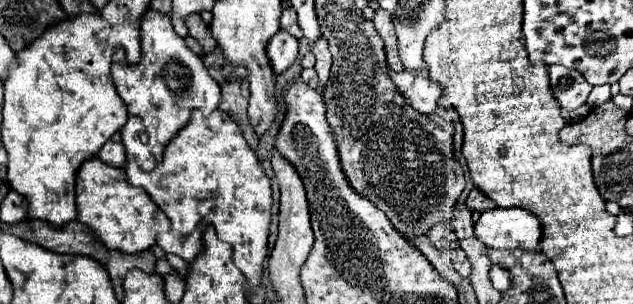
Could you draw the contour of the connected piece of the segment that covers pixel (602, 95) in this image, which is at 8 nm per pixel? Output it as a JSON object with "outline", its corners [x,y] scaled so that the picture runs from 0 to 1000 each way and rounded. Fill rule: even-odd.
{"outline":[[[945,280],[935,293],[932,319],[929,319],[929,345],[932,352],[942,352],[942,345],[951,345],[954,332],[961,332],[967,313],[964,313],[964,280]]]}

